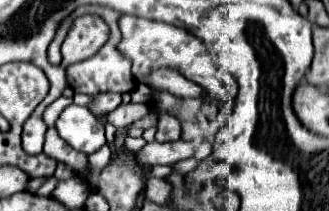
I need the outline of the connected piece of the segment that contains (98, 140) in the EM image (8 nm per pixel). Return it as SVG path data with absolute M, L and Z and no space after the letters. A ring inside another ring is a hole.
M71 103L69 107L63 109L55 127L65 143L87 155L105 145L103 123L99 123L99 119L93 113L89 113L87 107Z

